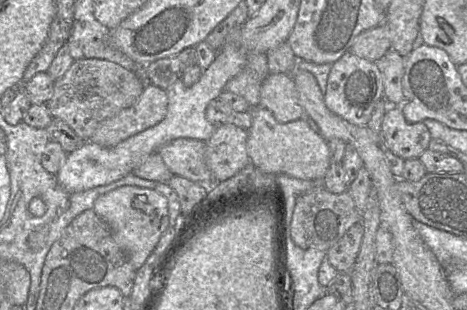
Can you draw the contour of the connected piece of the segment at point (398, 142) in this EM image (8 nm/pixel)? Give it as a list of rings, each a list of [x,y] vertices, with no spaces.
[[[392,106],[388,108],[383,117],[379,138],[383,148],[387,148],[396,156],[407,160],[418,158],[428,149],[431,135],[422,121],[411,123],[405,119],[400,106]]]

